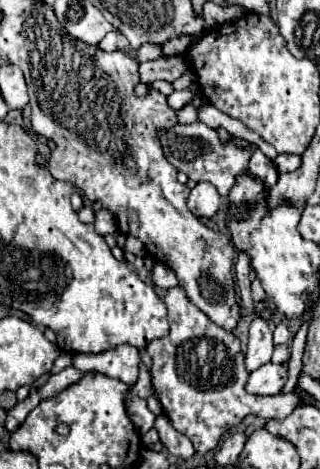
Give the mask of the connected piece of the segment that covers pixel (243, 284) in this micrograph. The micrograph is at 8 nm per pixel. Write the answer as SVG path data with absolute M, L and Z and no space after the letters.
M237 251L237 259L235 259L235 277L237 277L237 287L241 293L241 307L243 307L243 315L245 313L253 313L253 299L251 299L251 259L245 251Z

